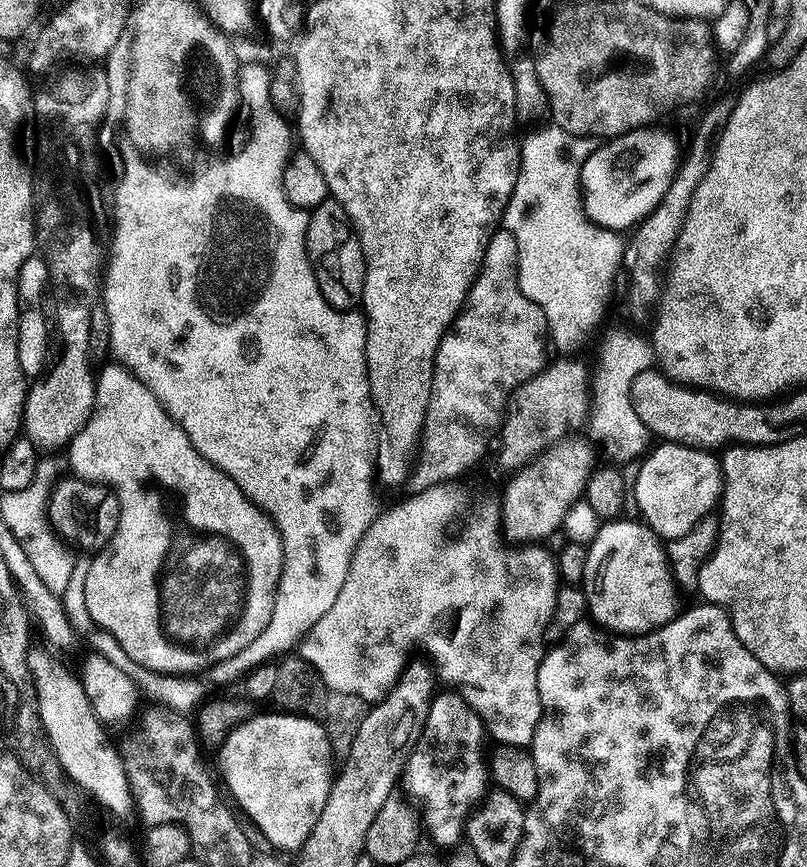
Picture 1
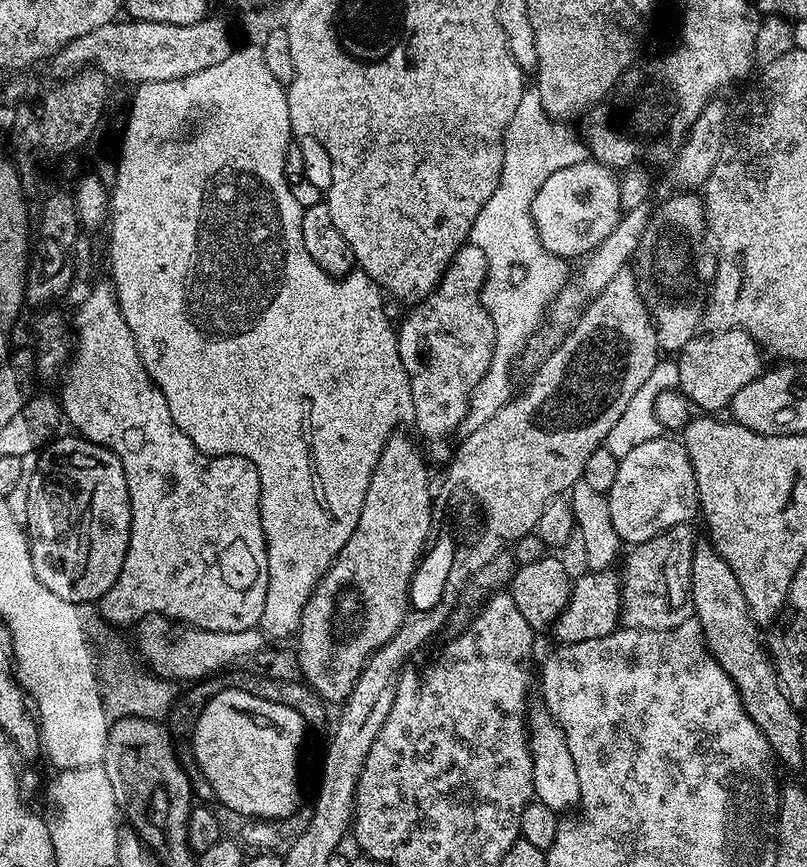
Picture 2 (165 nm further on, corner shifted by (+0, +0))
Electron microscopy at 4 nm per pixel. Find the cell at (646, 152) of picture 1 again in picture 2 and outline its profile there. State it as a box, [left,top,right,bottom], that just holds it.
[532,158,622,258]

